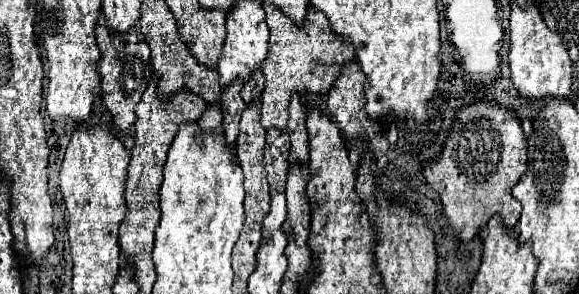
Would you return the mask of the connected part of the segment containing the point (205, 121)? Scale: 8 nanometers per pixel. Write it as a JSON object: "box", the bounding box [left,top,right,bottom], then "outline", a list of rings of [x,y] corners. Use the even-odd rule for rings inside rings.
{"box":[197,105,221,131],"outline":[[[207,105],[205,115],[201,117],[201,121],[197,121],[199,127],[203,129],[215,129],[221,131],[221,109],[217,105]]]}

